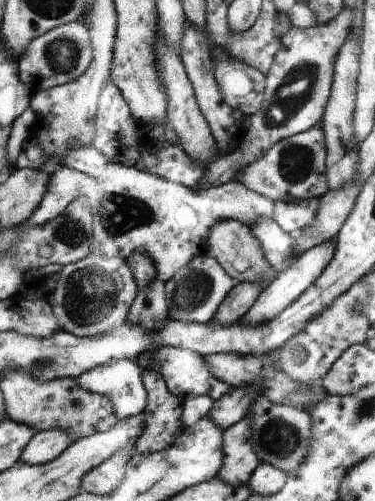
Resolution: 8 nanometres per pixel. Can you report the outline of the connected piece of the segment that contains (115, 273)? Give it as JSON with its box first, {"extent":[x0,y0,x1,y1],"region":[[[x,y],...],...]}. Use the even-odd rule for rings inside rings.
{"extent":[53,252,139,337],"region":[[[91,252],[85,259],[63,267],[59,289],[53,293],[55,317],[59,317],[63,331],[75,333],[79,337],[97,337],[99,333],[123,327],[139,290],[134,272],[123,258],[108,258]]]}

